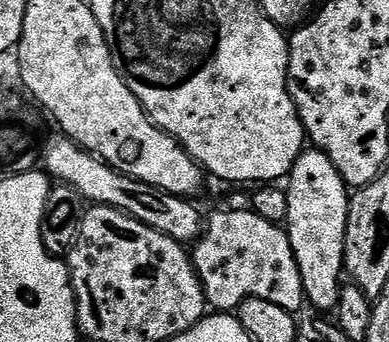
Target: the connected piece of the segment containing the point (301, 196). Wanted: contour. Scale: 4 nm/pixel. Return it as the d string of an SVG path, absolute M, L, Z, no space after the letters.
M306 150L300 158L296 158L285 181L284 191L288 198L284 227L300 270L305 303L322 312L333 313L344 287L344 242L348 230L351 189L344 182L340 170L332 166L332 158L328 158L328 154Z

